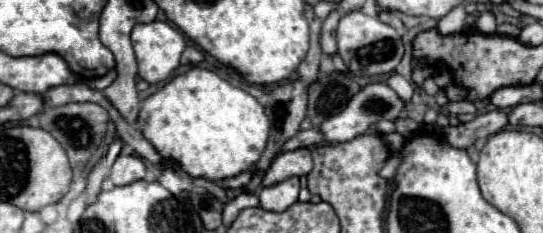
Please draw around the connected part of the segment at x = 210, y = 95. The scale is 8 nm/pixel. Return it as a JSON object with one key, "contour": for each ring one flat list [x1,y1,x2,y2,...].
{"contour":[[192,67,184,75,174,77,160,91,146,97,138,115,138,127,164,159,178,165,190,177,202,177,210,181,236,177,238,173,254,167,266,147,270,133,270,121,264,113,264,107,250,93,200,67]]}

